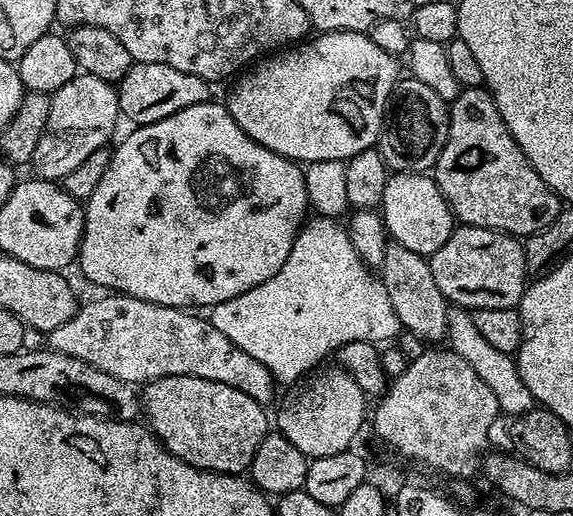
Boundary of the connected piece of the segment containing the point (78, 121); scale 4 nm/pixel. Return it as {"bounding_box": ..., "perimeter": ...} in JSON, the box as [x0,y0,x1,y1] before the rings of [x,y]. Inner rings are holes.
{"bounding_box":[30,72,122,182],"perimeter":[[[77,72],[70,83],[63,85],[50,98],[49,118],[30,165],[36,168],[37,178],[59,182],[68,177],[78,163],[83,163],[89,155],[94,155],[94,151],[109,144],[116,120],[119,122],[122,117],[120,94],[113,82],[98,79],[98,75]]]}

